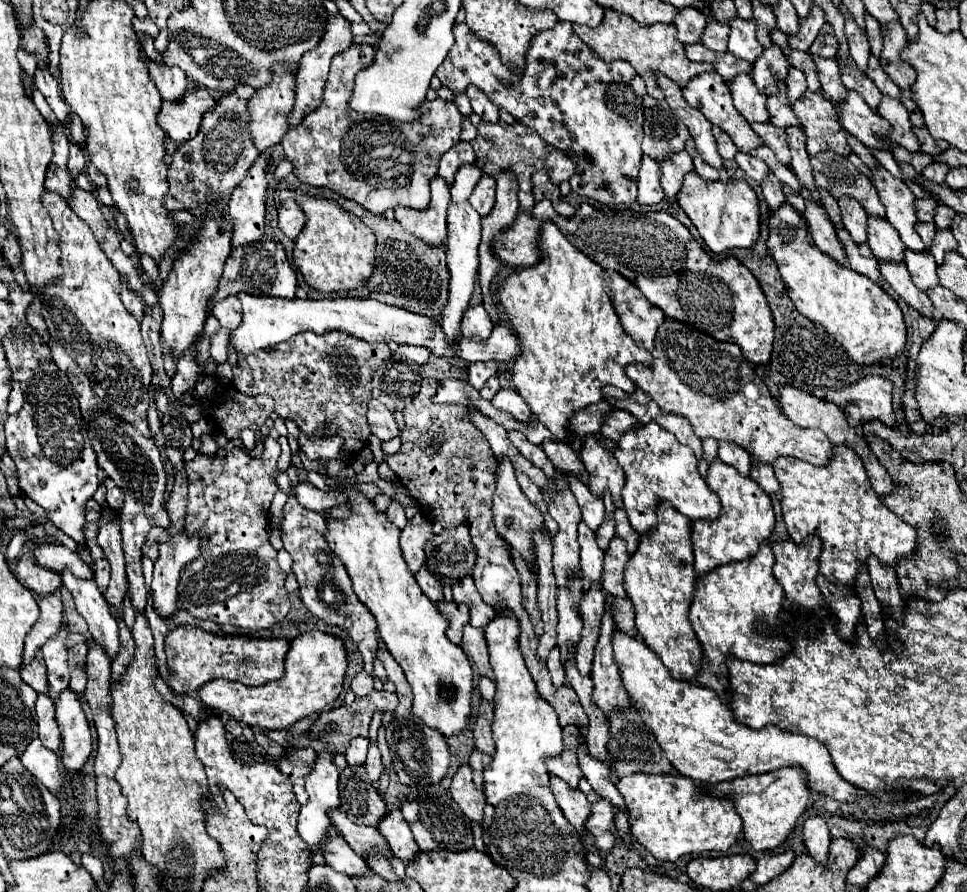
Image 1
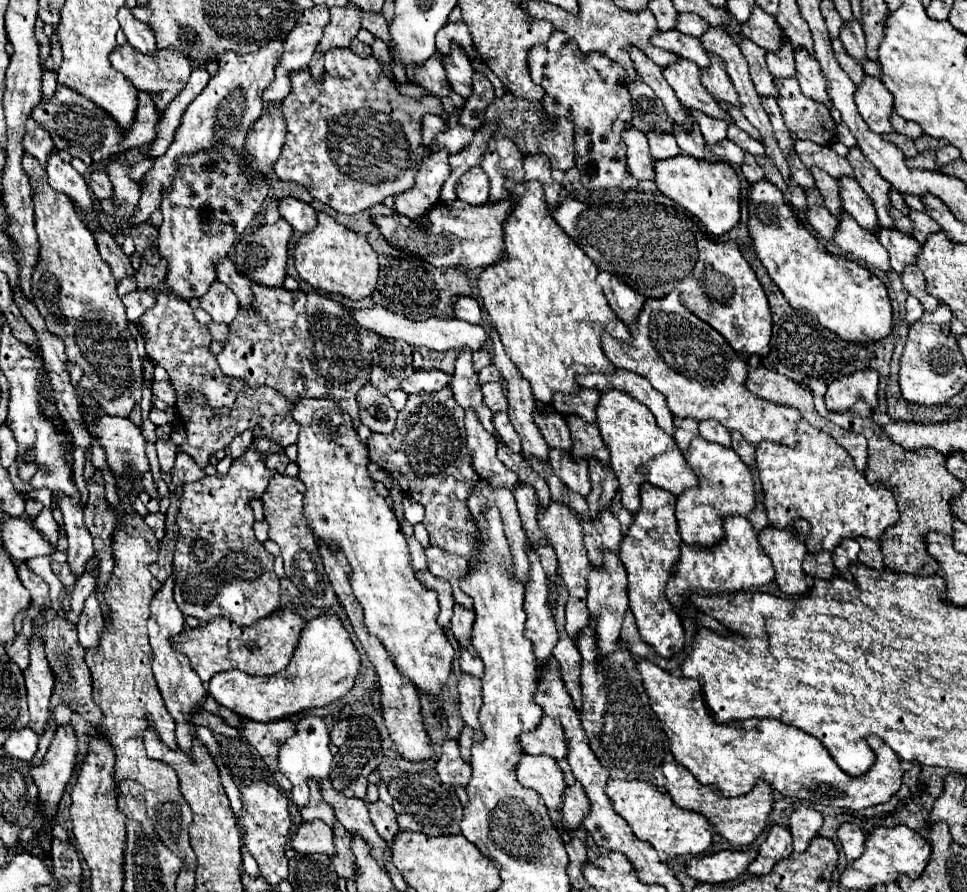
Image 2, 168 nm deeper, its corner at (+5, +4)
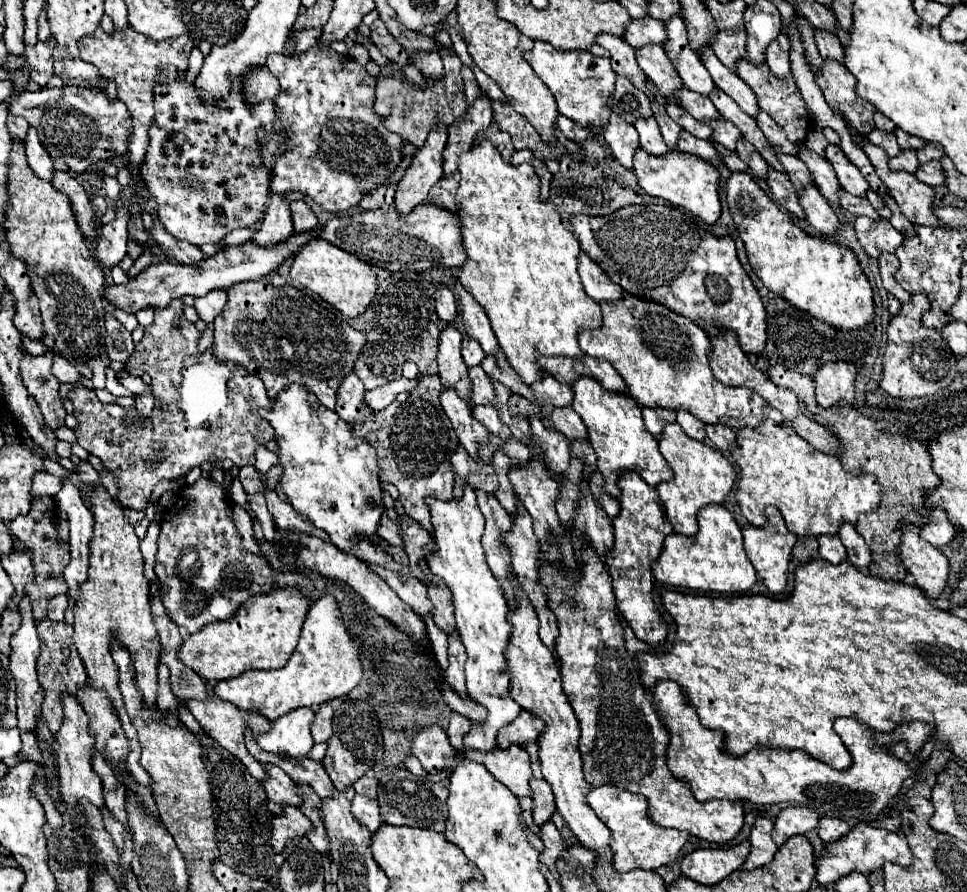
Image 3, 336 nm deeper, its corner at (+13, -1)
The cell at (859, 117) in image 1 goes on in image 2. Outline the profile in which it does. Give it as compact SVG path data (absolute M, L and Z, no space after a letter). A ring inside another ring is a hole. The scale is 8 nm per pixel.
M796 50L796 80L800 82L804 96L824 104L826 108L832 108L828 86L824 84L824 74L820 72L820 64L816 64L816 58L808 56L804 50Z

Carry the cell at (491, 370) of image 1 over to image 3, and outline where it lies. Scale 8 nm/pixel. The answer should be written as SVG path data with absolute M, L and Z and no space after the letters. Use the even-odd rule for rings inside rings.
M464 337L464 341L462 341L462 357L464 357L464 361L466 361L468 367L474 367L474 365L480 365L486 355L482 353L480 343L476 339Z

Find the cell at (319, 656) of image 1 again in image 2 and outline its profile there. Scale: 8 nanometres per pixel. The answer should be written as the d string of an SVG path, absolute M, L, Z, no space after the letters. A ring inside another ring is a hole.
M324 614L306 622L296 652L282 672L266 678L250 676L240 670L220 672L210 680L208 694L218 704L226 706L228 710L236 712L242 718L272 722L310 708L328 706L330 702L342 698L354 686L358 668L360 654L350 642L350 636L342 626L340 618L334 614Z

